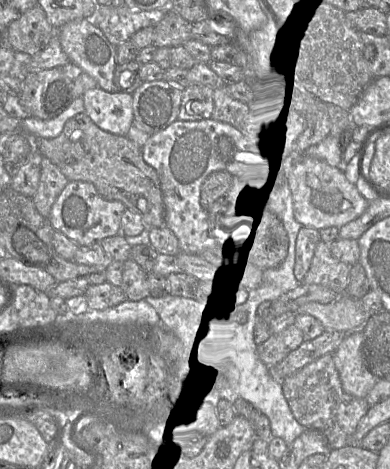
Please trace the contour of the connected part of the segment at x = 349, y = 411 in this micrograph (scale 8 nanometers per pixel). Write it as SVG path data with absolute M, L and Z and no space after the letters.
M326 354L307 364L285 378L282 385L284 396L295 419L306 430L320 431L327 438L332 450L351 444L360 420L370 408L366 398L351 396L343 390L333 354Z

